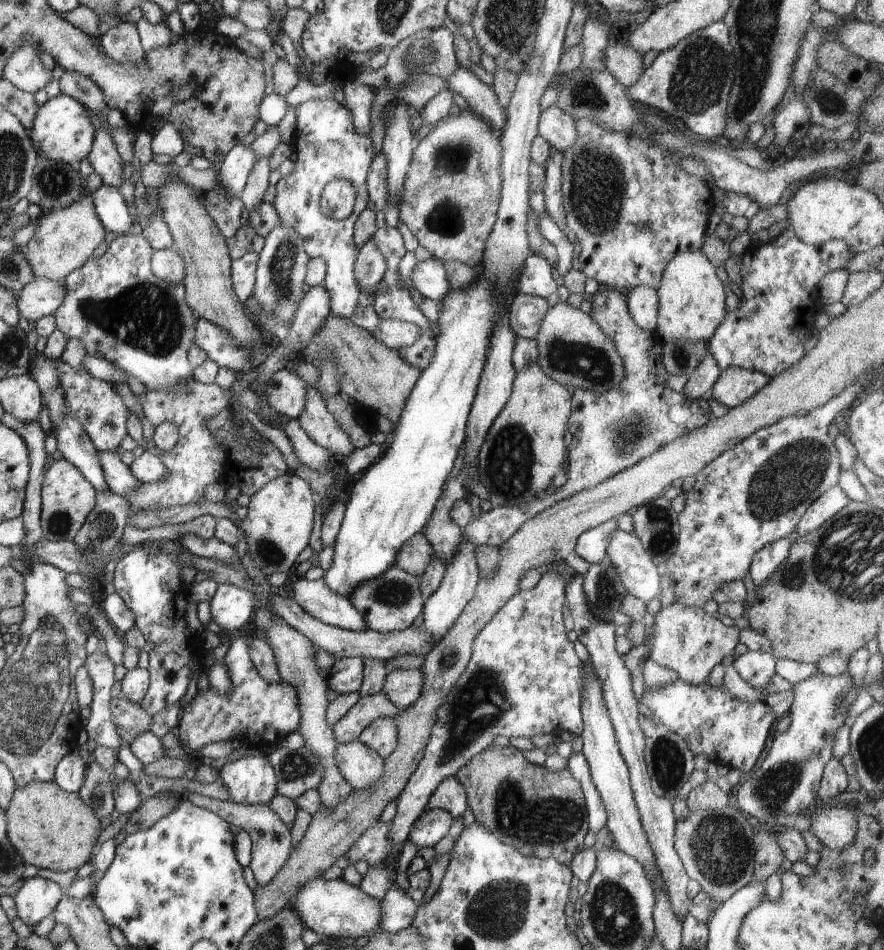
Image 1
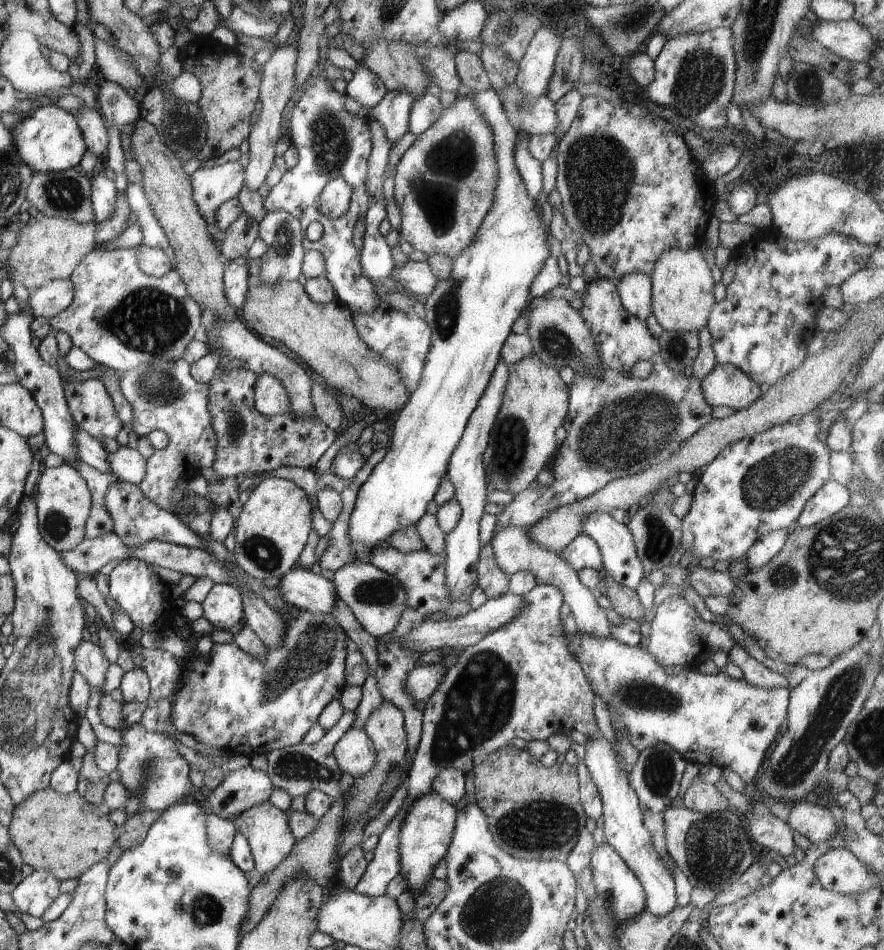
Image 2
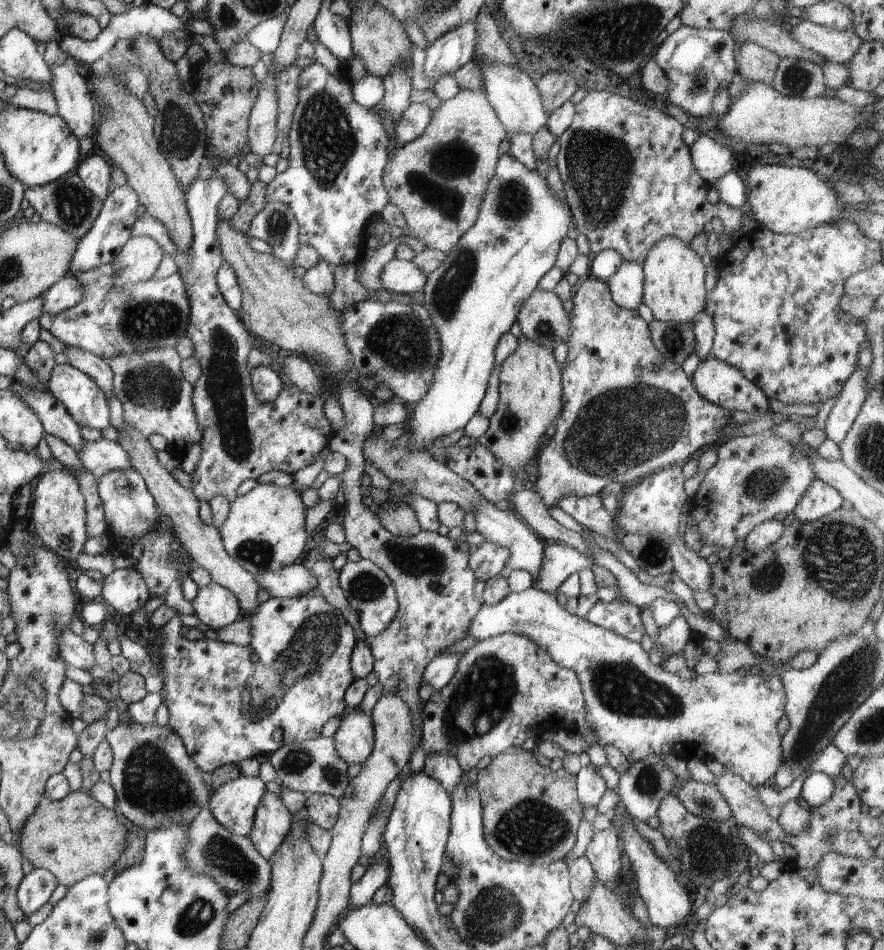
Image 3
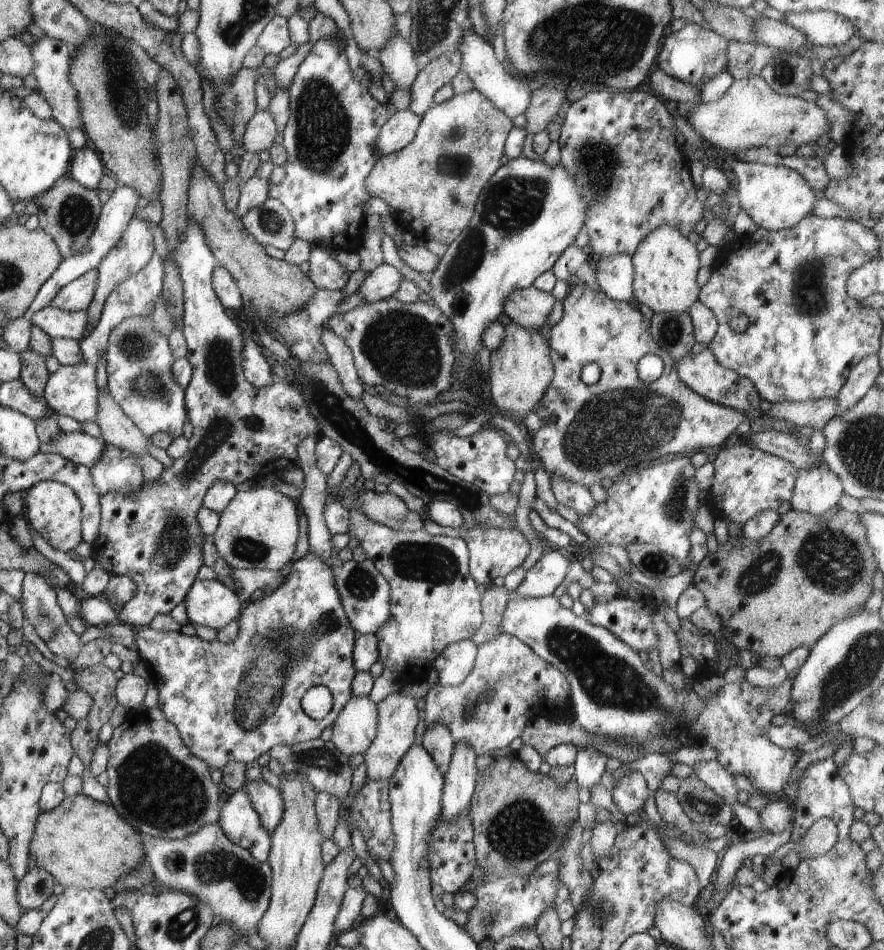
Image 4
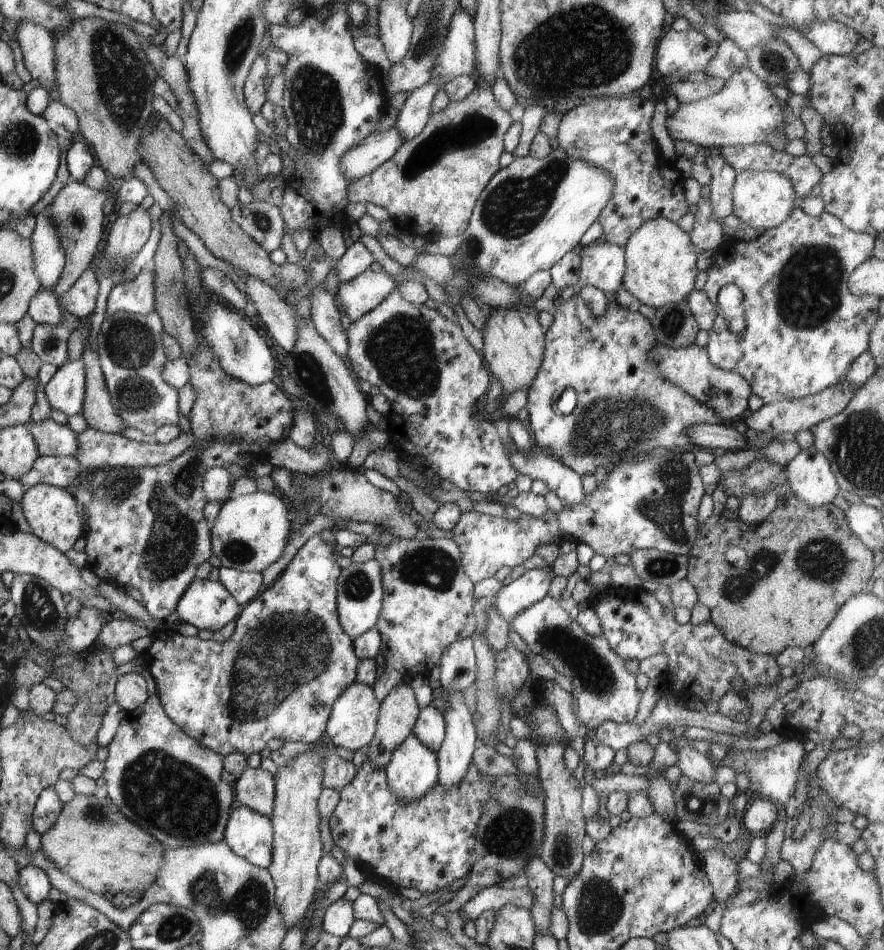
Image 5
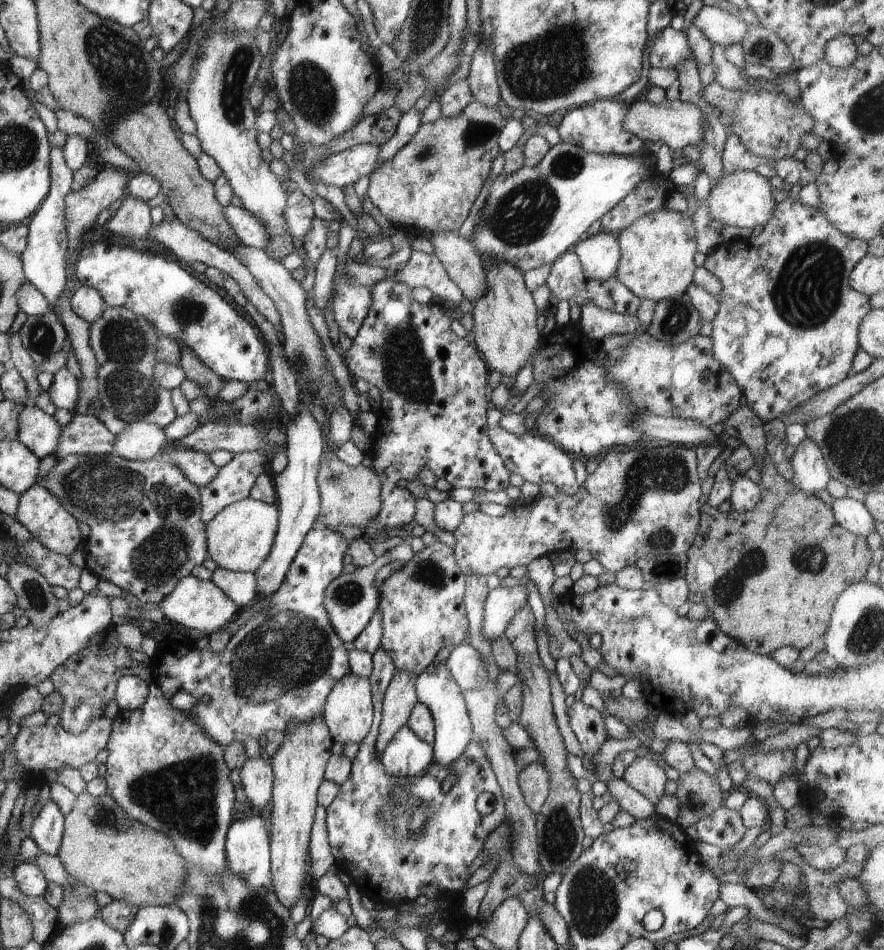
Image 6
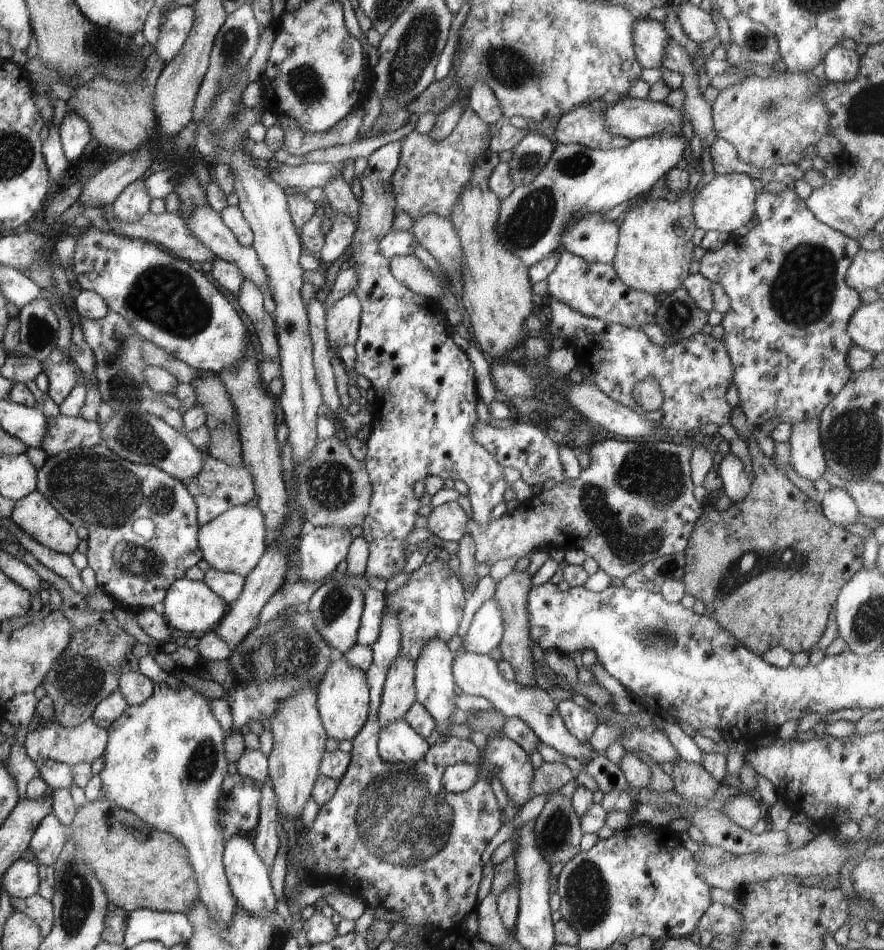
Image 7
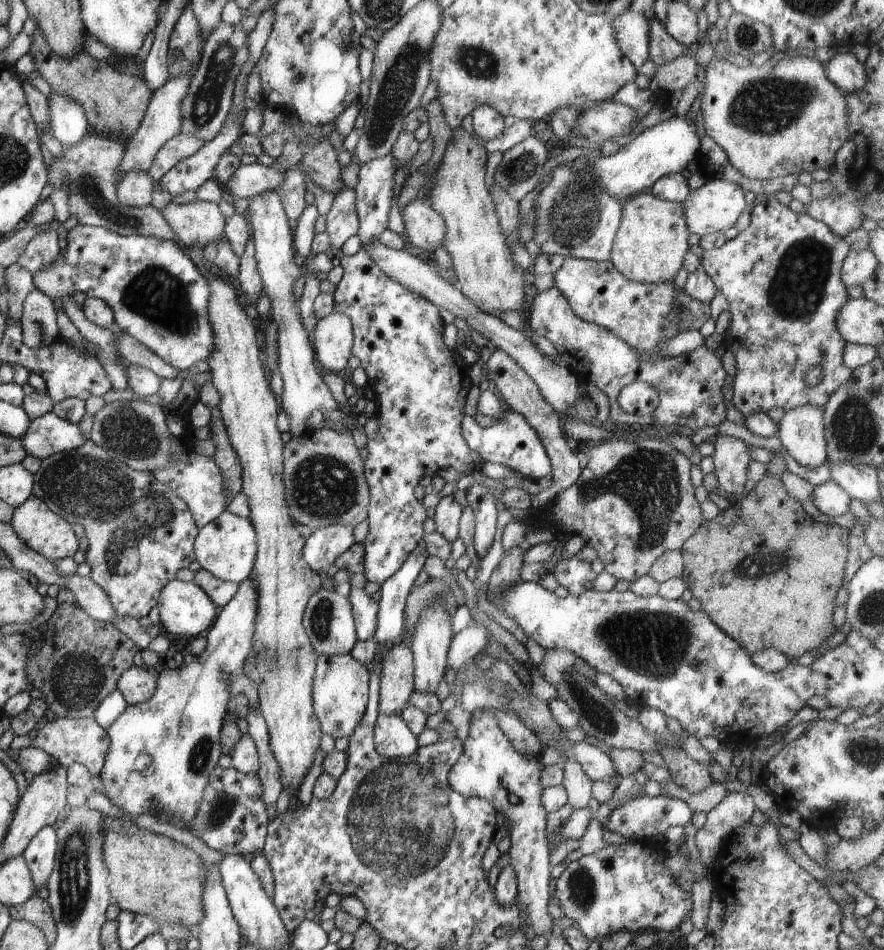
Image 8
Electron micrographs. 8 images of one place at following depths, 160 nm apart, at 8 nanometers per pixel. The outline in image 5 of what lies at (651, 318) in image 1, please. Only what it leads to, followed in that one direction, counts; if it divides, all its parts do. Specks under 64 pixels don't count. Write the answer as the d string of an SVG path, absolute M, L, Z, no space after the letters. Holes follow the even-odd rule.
M602 239L590 243L579 252L581 263L579 266L579 279L574 285L575 294L585 286L593 286L602 292L614 292L622 286L623 276L626 270L625 248L620 245L606 242Z

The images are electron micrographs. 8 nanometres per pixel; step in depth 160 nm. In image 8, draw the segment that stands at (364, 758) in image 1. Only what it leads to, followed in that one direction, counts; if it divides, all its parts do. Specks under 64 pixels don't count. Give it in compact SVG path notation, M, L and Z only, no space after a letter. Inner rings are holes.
M350 653L336 656L317 655L313 678L313 709L321 731L335 739L348 738L360 724L369 697L370 670Z

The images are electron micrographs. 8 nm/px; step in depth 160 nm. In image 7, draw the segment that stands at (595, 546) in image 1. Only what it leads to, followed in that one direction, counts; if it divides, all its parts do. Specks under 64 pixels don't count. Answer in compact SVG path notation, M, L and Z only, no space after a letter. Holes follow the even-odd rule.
M496 599L485 601L476 611L466 635L462 638L465 651L488 655L503 637L503 618Z

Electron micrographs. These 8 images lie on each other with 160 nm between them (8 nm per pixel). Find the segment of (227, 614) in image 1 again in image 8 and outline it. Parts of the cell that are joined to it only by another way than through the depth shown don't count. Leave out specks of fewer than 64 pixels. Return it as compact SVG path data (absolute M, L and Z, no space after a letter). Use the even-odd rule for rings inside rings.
M180 579L171 580L159 594L159 625L166 636L198 636L212 626L219 610L200 585Z

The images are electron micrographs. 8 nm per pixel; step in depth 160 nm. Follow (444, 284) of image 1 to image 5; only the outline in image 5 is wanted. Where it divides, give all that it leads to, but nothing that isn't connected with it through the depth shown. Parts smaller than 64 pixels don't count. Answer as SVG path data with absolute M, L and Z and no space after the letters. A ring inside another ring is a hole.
M373 267L352 280L340 281L335 297L340 302L342 312L353 323L376 308L397 287L397 282L389 274L379 267Z

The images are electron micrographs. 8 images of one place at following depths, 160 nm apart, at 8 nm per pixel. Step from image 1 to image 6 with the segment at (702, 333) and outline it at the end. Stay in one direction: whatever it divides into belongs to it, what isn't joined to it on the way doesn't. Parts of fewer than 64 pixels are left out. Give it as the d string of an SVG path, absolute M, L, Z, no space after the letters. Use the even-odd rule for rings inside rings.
M660 209L635 220L617 235L621 257L616 278L638 298L664 300L686 293L693 283L696 270L694 256L697 252L696 229L693 218L680 211Z

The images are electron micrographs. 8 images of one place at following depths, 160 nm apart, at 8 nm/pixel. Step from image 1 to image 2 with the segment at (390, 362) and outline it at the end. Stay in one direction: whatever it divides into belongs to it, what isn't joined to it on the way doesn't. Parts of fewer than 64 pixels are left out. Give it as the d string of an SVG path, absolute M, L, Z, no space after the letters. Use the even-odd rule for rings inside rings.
M260 259L247 260L248 265L248 292L244 306L239 312L242 322L248 330L255 332L261 338L272 338L279 340L290 348L294 354L298 354L304 364L322 376L324 382L332 388L336 388L342 395L357 398L364 406L372 410L385 410L389 419L408 402L408 389L401 383L399 372L394 365L388 364L380 355L370 350L368 345L360 338L356 330L353 314L348 307L342 305L338 300L318 304L314 302L305 291L303 285L297 280L276 281L275 283L265 283L260 277Z

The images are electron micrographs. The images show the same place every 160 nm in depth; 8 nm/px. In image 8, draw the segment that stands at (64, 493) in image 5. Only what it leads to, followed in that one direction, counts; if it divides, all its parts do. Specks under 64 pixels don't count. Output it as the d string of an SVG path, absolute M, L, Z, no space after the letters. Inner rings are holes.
M31 497L26 503L14 509L11 520L14 532L22 539L22 542L34 552L40 553L48 560L62 560L73 557L78 552L78 538L72 532L70 522L64 520L63 516L52 512L43 500Z

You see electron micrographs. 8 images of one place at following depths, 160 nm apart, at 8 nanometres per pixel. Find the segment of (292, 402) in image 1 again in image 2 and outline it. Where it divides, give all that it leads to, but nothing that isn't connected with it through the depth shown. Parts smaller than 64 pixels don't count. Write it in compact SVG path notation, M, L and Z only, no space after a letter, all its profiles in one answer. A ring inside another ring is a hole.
M270 373L258 375L254 406L256 412L268 416L291 410L290 399L284 385Z

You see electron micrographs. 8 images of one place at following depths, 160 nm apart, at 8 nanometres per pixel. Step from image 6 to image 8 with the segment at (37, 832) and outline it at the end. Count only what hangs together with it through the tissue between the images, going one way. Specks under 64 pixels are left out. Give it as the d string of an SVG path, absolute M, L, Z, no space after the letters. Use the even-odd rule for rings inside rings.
M48 825L31 840L30 846L22 854L30 865L31 877L36 884L36 895L44 895L55 865L55 854L59 850L58 843L57 830Z

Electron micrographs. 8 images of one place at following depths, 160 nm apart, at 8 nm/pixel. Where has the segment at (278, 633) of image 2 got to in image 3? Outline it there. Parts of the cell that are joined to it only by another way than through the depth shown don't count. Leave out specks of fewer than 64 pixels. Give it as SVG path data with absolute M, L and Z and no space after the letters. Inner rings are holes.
M125 423L124 427L118 429L118 444L130 454L132 467L144 478L151 496L158 502L158 508L163 515L167 516L174 528L174 534L195 566L204 568L211 576L211 580L230 590L236 596L243 615L252 616L256 614L256 608L260 606L258 602L258 592L260 586L256 578L247 572L239 563L236 563L226 552L218 529L212 525L204 525L199 516L200 500L196 498L191 489L186 489L179 484L172 474L160 464L154 448L150 446L148 437L136 431L136 428Z

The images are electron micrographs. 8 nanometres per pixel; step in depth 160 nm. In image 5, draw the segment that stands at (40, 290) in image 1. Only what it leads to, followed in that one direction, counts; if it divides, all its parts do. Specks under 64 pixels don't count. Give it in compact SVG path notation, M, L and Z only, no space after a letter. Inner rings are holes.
M89 266L74 286L60 301L63 309L81 319L88 319L96 306L98 296L98 276Z

